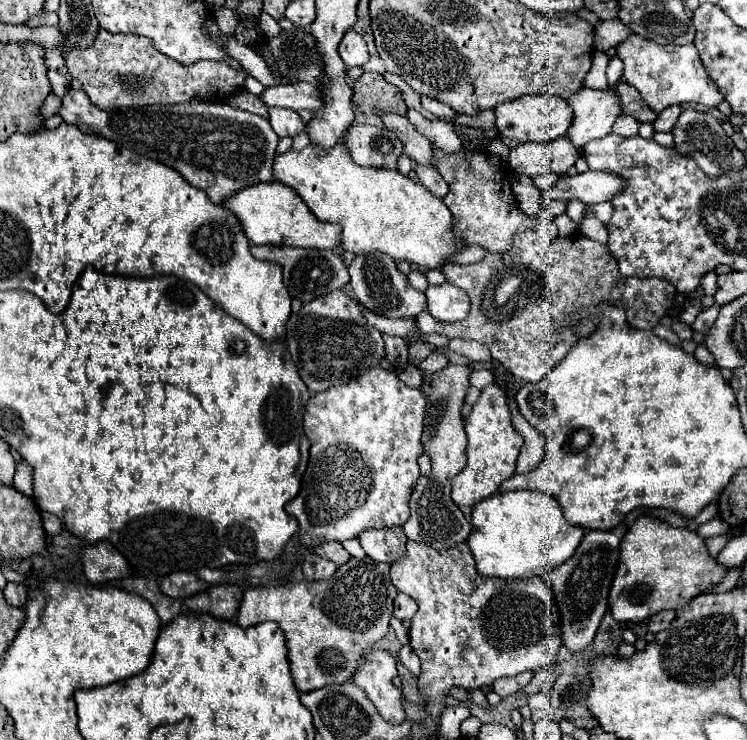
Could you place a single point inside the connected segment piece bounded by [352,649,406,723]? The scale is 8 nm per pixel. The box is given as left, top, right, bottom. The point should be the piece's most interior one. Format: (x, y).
(375, 676)

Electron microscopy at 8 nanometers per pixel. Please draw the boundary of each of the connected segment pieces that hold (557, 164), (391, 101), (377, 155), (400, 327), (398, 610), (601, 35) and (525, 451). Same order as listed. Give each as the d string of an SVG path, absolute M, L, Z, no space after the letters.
M564 135L548 143L522 143L510 151L508 163L516 173L524 173L534 179L544 173L564 175L580 155L580 149L576 149Z
M364 73L358 81L354 81L352 89L358 111L362 113L372 113L372 109L378 107L404 115L408 109L402 99L402 93L394 85L390 85L380 73Z
M352 125L346 133L346 145L352 151L354 163L362 167L378 167L378 169L396 169L398 157L404 153L404 143L396 137L396 133L386 127L376 125Z
M362 307L362 315L366 317L366 321L376 327L380 333L386 333L386 335L394 335L394 337L408 337L412 331L414 331L414 319L384 319L380 315L374 315L370 313L366 307Z
M398 593L398 597L394 599L394 617L398 619L412 619L416 609L418 609L416 601L406 593Z
M618 19L612 21L598 21L594 25L594 49L596 51L608 51L610 47L616 47L620 41L624 41L624 37L628 37L628 29L624 27L624 23L620 23Z
M514 399L508 401L508 409L512 415L512 427L524 437L524 445L520 449L520 457L518 457L518 467L516 473L530 473L544 457L544 447L546 447L546 439L540 431L536 431L526 419L522 419Z

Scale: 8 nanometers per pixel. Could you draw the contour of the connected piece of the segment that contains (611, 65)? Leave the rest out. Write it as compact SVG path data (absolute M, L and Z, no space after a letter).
M612 57L612 59L608 61L606 77L608 77L608 85L610 85L610 87L614 87L614 85L620 81L620 77L622 77L622 63L620 63L618 57Z

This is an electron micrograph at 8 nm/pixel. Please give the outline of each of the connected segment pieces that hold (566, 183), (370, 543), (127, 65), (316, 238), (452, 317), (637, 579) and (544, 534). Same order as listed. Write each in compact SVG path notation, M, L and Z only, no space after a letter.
M588 169L586 173L576 177L560 177L558 187L542 191L542 197L544 201L580 199L586 205L598 205L604 201L612 201L614 195L624 191L624 185L624 179L616 173Z
M402 527L388 529L366 529L358 535L362 549L376 561L394 563L406 555L406 541Z
M104 29L98 31L90 47L68 47L68 51L64 51L64 63L70 75L82 83L90 101L104 111L192 103L196 99L206 103L226 103L232 95L242 91L246 79L242 71L230 67L228 63L196 61L192 65L182 65L176 59L162 55L148 37L132 33L112 35Z
M258 183L254 187L246 187L244 191L236 193L232 199L224 203L226 209L238 215L244 225L244 233L254 245L292 245L302 249L328 249L338 251L338 243L342 237L342 227L336 223L322 223L318 221L306 203L282 183Z
M442 283L438 287L428 287L426 297L428 297L428 313L436 321L442 321L442 323L462 321L462 319L466 319L466 315L470 311L468 295L450 283Z
M640 517L624 535L620 547L620 567L610 591L610 611L616 621L644 621L656 611L678 609L692 597L722 583L728 573L714 561L704 545L704 537L690 529L670 527L666 521Z
M544 491L496 493L474 505L470 525L472 531L466 543L476 559L476 571L482 577L522 579L546 575L570 559L584 537L584 529L568 525L558 501Z

